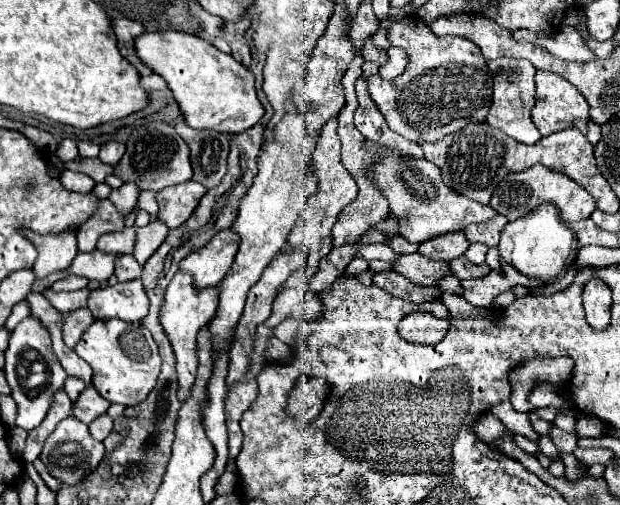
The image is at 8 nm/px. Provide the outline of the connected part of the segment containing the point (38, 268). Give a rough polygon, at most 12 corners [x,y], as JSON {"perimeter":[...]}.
{"perimeter":[[75,230],[45,236],[20,232],[35,244],[37,278],[65,270],[79,252]]}

